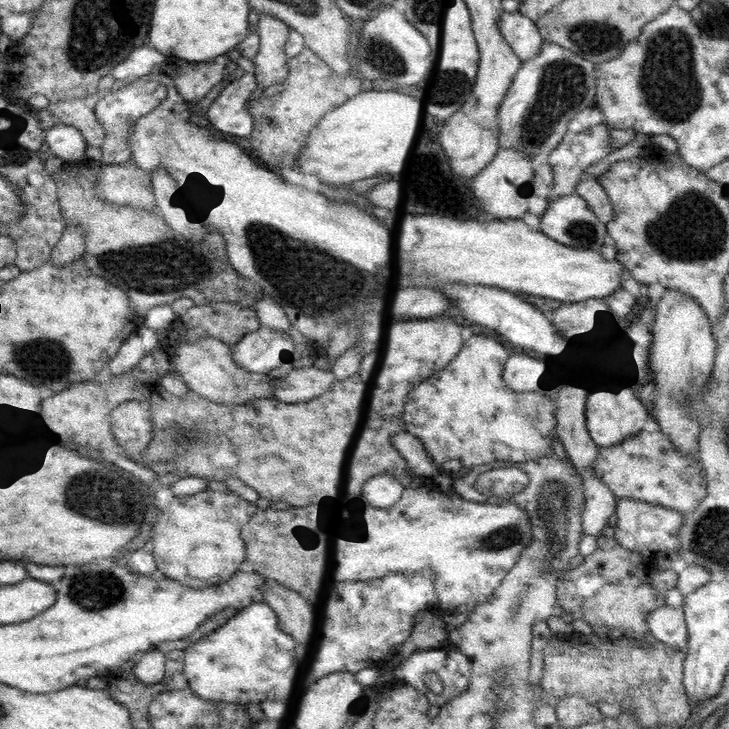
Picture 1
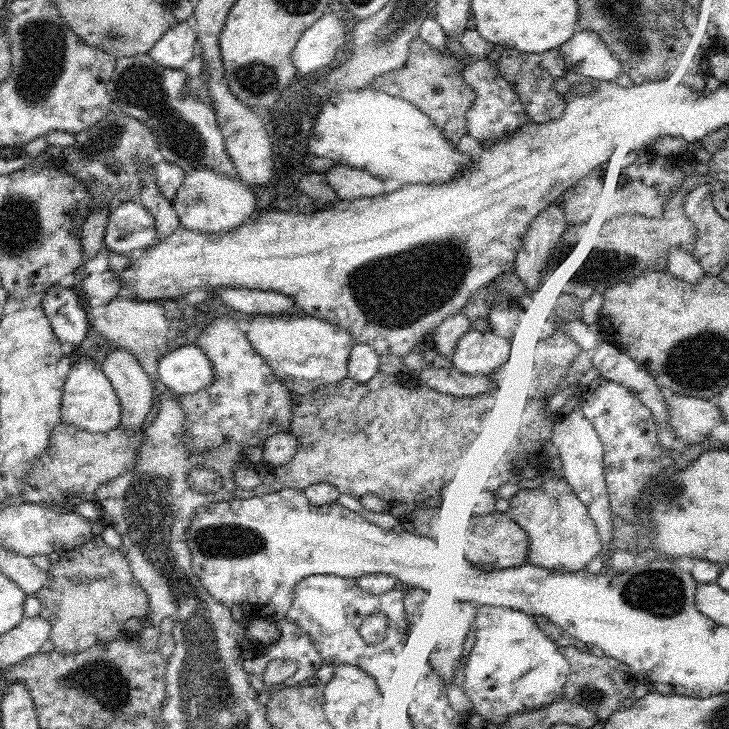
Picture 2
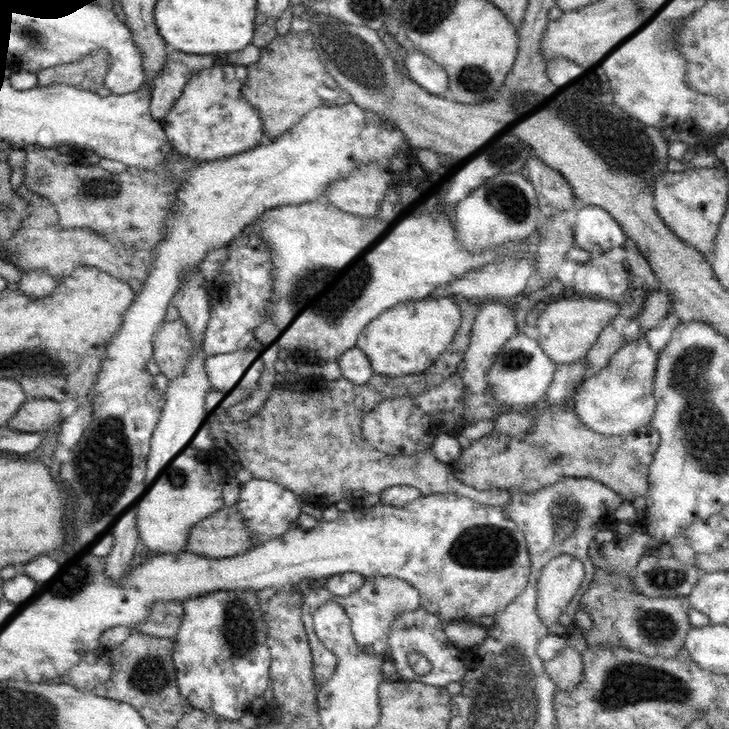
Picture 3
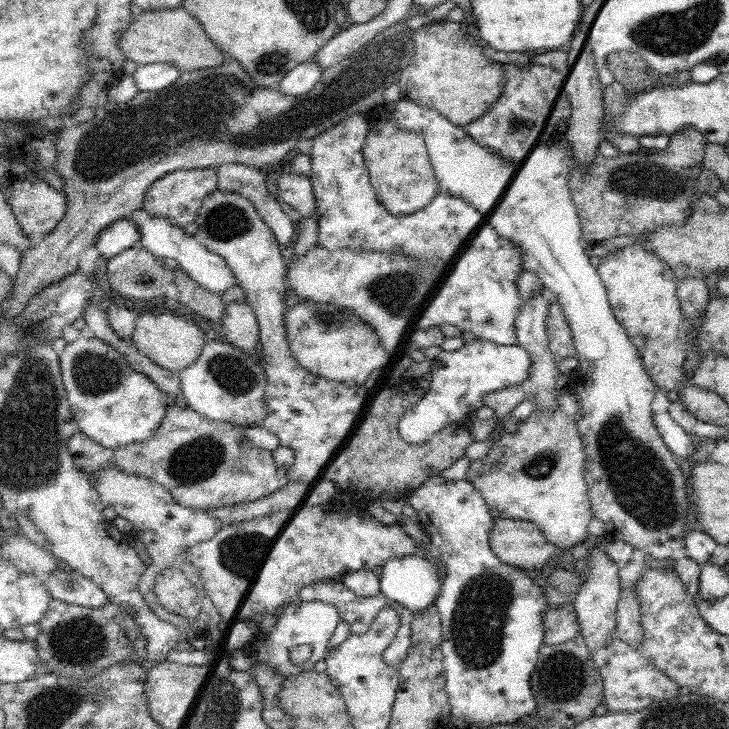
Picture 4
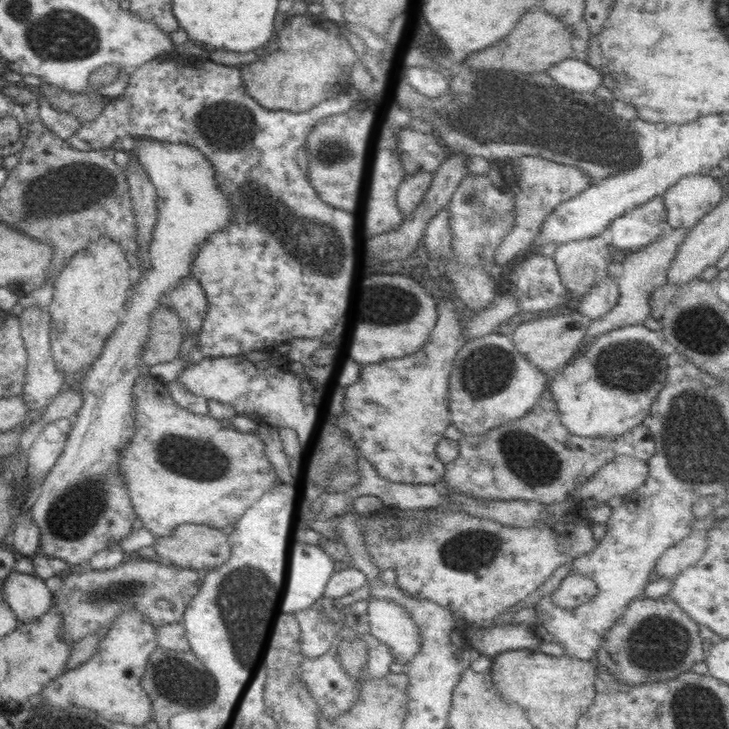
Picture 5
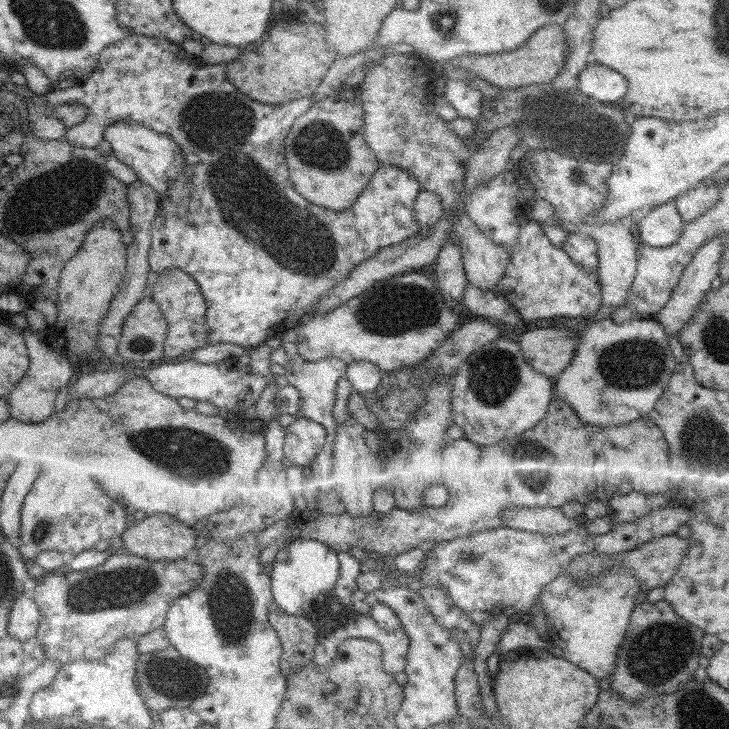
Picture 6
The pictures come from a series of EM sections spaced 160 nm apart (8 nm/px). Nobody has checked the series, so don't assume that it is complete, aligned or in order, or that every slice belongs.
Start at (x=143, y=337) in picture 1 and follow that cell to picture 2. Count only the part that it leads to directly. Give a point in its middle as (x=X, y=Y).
(x=610, y=364)

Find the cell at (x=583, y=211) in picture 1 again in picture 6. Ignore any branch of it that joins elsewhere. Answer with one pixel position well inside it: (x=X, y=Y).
(x=662, y=227)

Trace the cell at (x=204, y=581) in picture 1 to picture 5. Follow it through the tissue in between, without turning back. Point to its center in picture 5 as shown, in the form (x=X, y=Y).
(x=184, y=468)

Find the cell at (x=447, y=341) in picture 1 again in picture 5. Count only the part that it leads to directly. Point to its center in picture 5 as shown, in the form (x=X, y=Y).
(x=378, y=318)

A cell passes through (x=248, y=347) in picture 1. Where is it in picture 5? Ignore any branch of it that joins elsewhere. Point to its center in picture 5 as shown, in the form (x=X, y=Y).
(x=270, y=394)

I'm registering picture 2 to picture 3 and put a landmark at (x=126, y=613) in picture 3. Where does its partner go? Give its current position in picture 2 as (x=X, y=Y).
(x=604, y=626)

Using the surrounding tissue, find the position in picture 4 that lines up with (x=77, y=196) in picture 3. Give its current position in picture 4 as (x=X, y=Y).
(x=649, y=187)

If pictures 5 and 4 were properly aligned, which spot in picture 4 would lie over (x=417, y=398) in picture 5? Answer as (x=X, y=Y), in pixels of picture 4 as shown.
(x=311, y=409)

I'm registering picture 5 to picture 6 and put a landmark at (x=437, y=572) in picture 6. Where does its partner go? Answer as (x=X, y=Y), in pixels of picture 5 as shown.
(x=431, y=569)

